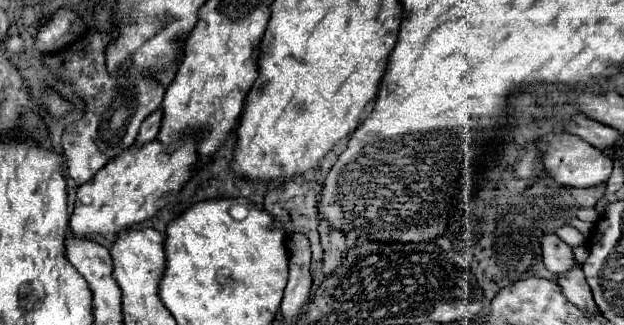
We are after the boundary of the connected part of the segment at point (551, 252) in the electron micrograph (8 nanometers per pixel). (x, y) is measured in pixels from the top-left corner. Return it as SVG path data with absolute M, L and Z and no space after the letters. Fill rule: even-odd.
M555 234L543 236L543 262L553 274L567 274L577 264L573 250Z

